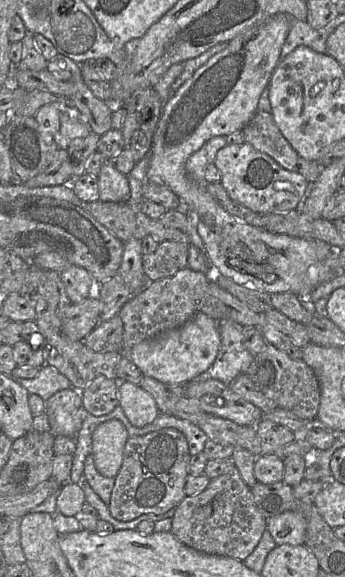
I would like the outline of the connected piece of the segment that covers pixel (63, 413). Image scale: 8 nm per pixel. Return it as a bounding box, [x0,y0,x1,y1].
[45,387,88,439]

